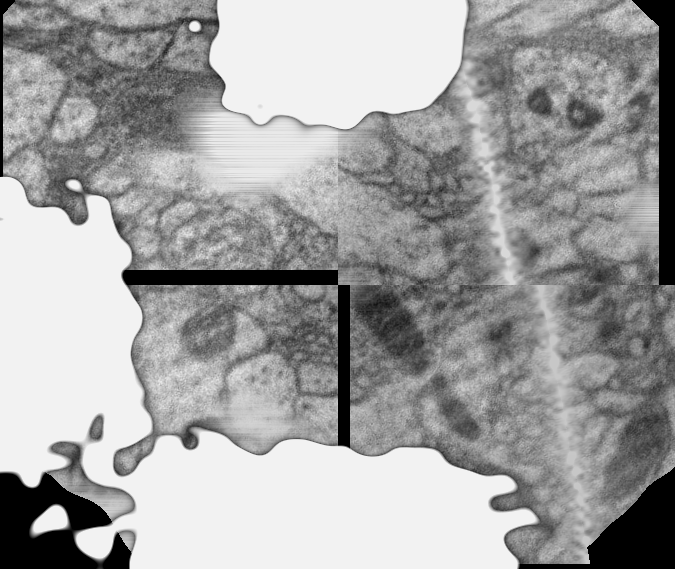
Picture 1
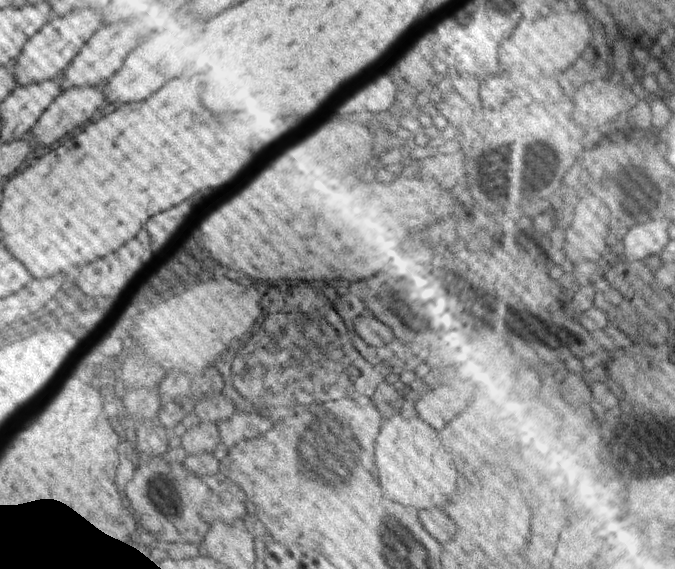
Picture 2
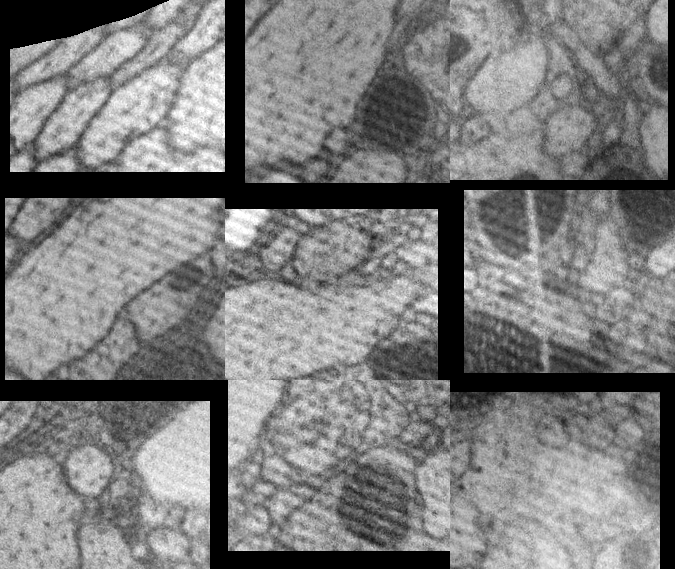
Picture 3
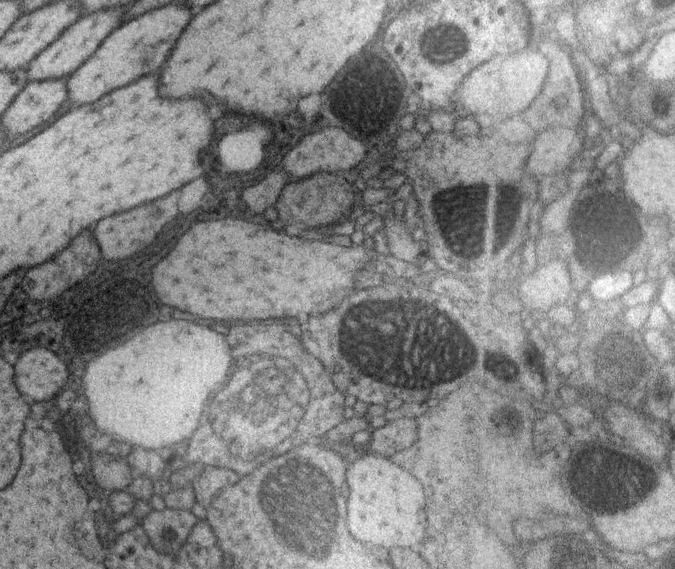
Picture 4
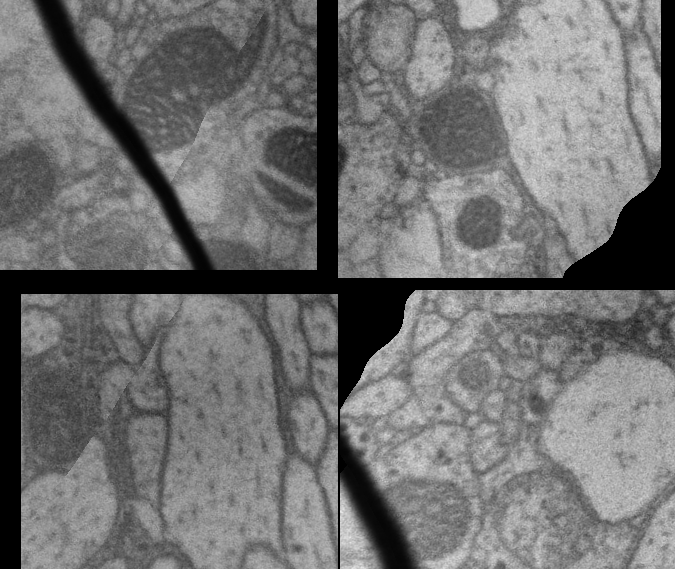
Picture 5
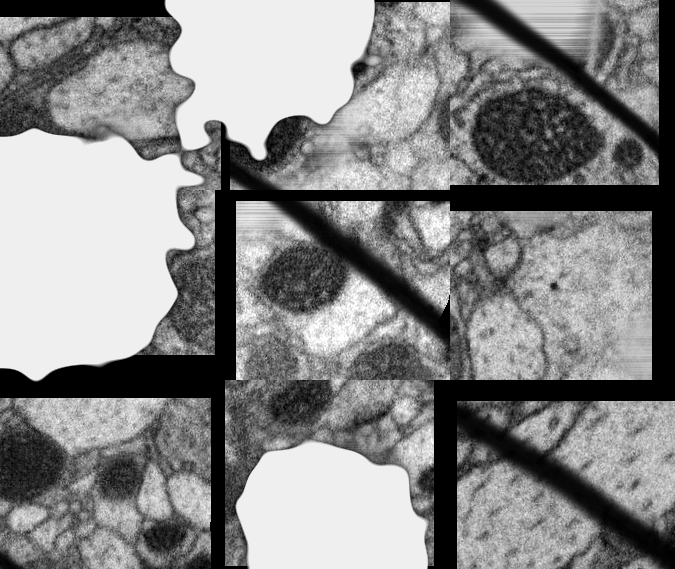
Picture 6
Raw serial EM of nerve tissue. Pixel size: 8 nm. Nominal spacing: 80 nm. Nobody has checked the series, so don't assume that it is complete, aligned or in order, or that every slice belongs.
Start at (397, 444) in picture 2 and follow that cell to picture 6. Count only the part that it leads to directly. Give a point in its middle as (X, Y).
(505, 348)

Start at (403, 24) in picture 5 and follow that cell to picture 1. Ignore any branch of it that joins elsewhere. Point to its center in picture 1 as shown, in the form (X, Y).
(365, 152)

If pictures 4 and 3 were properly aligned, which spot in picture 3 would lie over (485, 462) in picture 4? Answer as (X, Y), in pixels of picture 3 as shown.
(536, 474)

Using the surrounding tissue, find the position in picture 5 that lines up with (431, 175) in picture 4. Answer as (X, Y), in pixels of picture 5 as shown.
(359, 153)

